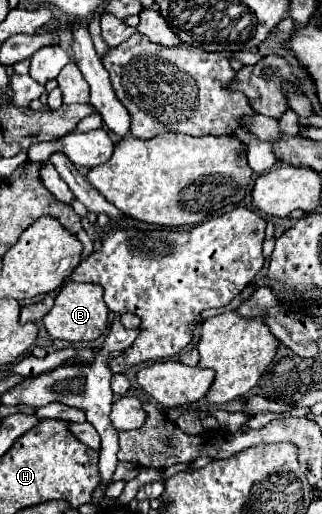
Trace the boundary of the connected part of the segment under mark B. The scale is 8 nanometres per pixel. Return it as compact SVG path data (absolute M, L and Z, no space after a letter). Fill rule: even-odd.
M66 282L56 296L54 308L44 316L44 326L52 338L68 342L90 342L100 338L108 330L108 306L104 304L102 288L98 284Z

